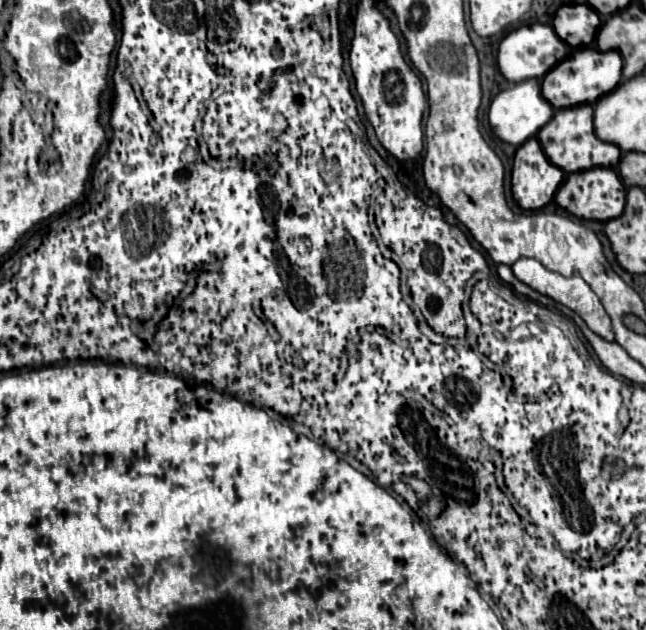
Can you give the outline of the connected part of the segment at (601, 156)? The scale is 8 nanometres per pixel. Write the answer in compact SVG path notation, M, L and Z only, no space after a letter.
M588 104L574 106L574 108L560 108L554 114L554 120L550 120L550 124L546 124L546 128L542 128L542 132L538 134L542 150L546 152L550 162L562 168L566 174L580 172L580 170L594 168L594 166L614 168L622 156L622 150L618 146L606 144L596 136L592 114L594 110Z

